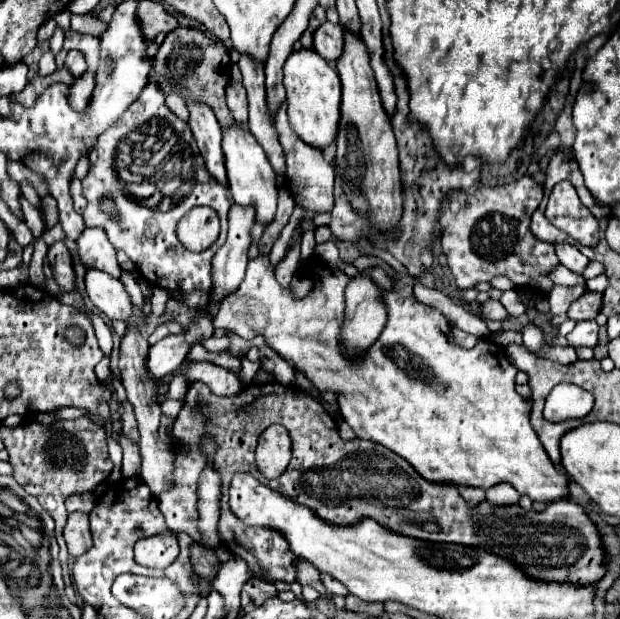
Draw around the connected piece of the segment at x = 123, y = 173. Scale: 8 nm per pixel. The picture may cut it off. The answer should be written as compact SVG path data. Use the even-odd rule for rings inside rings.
M149 81L145 89L141 91L139 99L127 107L125 115L109 127L97 139L97 147L89 153L89 171L83 177L83 197L87 199L87 207L83 211L83 219L87 227L101 227L107 231L109 241L113 243L115 249L121 249L127 253L127 257L135 263L139 273L153 285L169 291L209 291L209 267L211 267L211 257L215 251L225 243L227 237L227 211L233 203L233 195L227 185L219 183L213 179L205 167L205 161L201 159L201 153L197 151L197 143L193 139L193 133L189 131L189 125L179 119L167 105L163 91L155 81ZM105 199L113 199L115 215L105 215L101 211L101 203ZM197 205L209 205L217 211L221 219L221 235L219 239L205 251L193 253L189 251L181 241L177 241L177 223L179 219L191 211Z

